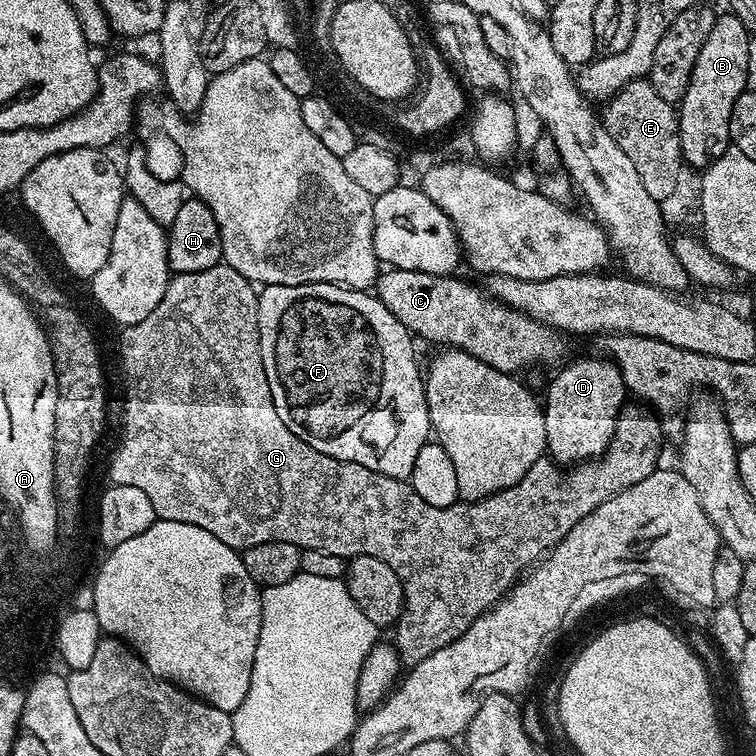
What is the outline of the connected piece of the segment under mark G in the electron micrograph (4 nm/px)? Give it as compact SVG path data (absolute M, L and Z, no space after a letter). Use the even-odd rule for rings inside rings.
M223 262L215 264L213 268L197 272L177 272L169 279L166 294L162 294L162 302L158 302L158 306L154 306L154 310L150 310L150 314L146 314L146 318L142 318L142 322L129 324L121 331L124 332L120 336L120 368L124 371L124 429L120 432L120 445L117 446L116 453L112 456L112 465L108 468L109 481L122 486L138 486L140 490L145 491L159 519L193 524L214 534L214 538L226 542L226 546L237 550L243 550L262 542L281 540L290 542L302 550L306 548L326 550L330 554L338 554L345 558L353 556L382 558L382 562L386 562L386 566L390 566L390 570L394 570L394 574L398 574L404 591L404 610L394 628L396 631L394 644L405 665L416 664L434 650L449 644L451 640L457 640L468 629L469 624L474 623L483 612L487 612L497 600L501 599L500 583L510 579L515 572L523 573L541 553L551 549L554 542L560 539L561 529L556 529L560 520L564 526L575 524L580 517L589 516L594 509L602 506L602 502L614 498L622 490L642 482L642 478L657 471L656 459L660 456L660 424L654 417L647 416L646 413L639 412L638 409L631 408L631 406L625 406L620 409L620 415L616 417L616 432L612 435L607 450L599 453L598 458L588 458L569 467L572 469L569 470L568 476L559 468L561 465L555 459L541 458L538 462L534 462L534 466L530 466L530 470L526 470L524 477L512 488L468 503L457 502L450 506L430 506L430 502L418 498L418 494L408 480L390 478L386 474L366 470L366 466L330 458L330 454L322 454L318 450L314 450L314 446L307 444L301 436L294 434L294 430L290 430L290 426L286 426L286 422L282 422L278 410L274 410L270 382L266 382L266 366L262 366L260 331L256 325L258 322L257 299L258 292L253 281L238 274L238 270L234 270Z

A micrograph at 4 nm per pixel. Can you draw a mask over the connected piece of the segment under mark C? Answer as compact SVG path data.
M389 267L376 280L374 295L380 299L382 306L406 326L413 337L433 340L440 346L451 346L461 352L469 352L474 358L486 362L486 366L494 366L494 370L509 374L519 373L519 368L528 368L540 359L552 360L560 352L560 344L553 333L537 320L533 320L527 312L520 312L517 308L506 306L500 300L489 298L483 291L475 292L464 280L455 280L455 275L435 276L429 272L418 270L402 270Z

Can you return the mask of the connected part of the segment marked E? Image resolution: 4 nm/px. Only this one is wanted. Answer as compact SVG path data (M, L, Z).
M647 79L630 82L618 95L607 101L603 108L603 126L612 135L622 154L626 154L630 162L634 162L634 170L638 170L638 178L642 180L646 194L661 202L667 202L668 199L671 201L676 195L676 180L682 171L680 121L677 109L670 102L666 102L666 98L659 96L658 90L654 90L654 86L649 84Z

